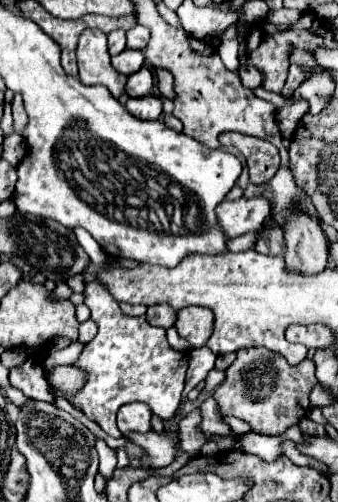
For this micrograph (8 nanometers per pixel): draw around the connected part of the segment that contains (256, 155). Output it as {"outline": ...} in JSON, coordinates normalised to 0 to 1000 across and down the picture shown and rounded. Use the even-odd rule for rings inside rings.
{"outline":[[[657,265],[645,277],[657,289],[698,293],[728,313],[740,337],[740,361],[751,369],[781,369],[781,361],[799,361],[822,341],[828,309],[822,297],[793,281],[710,265]]]}

